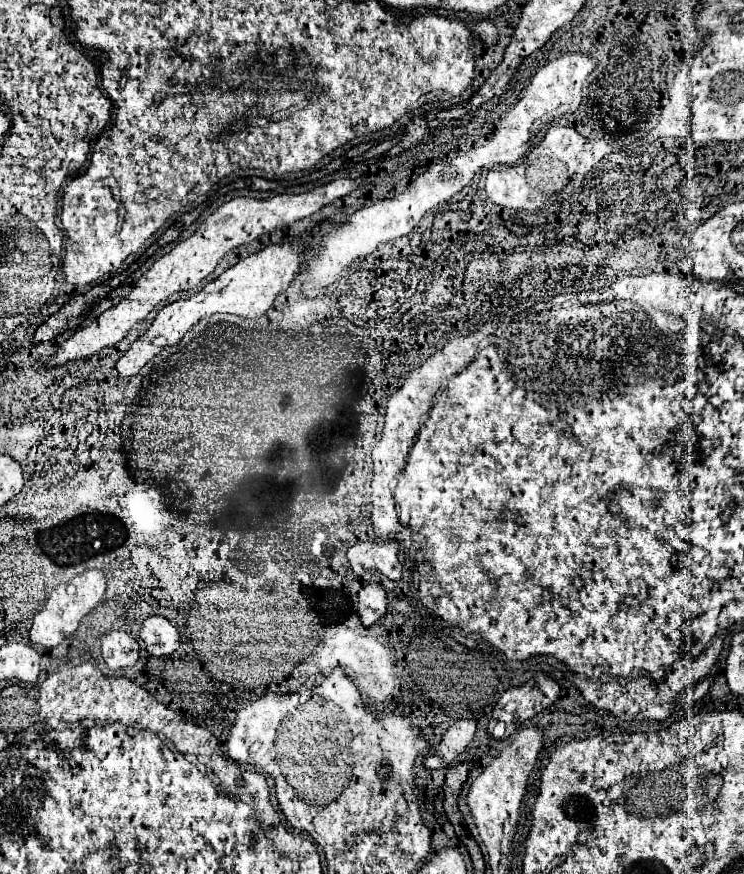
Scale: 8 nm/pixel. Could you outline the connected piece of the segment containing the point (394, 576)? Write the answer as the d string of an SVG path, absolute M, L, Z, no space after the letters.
M357 543L347 551L347 561L351 569L361 575L363 571L379 571L391 581L401 579L401 563L397 559L399 543Z

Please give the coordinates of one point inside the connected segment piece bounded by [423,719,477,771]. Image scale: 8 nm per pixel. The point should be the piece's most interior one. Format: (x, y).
(455, 740)

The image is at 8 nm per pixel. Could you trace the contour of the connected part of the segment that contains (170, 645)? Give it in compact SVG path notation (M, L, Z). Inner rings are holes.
M161 615L147 617L143 627L141 627L139 637L145 643L147 653L153 655L153 657L171 655L179 647L179 633L177 633L177 629Z

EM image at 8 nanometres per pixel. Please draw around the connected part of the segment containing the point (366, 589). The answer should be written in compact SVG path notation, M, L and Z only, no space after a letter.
M379 583L363 585L359 591L357 601L357 613L363 627L371 627L375 621L379 621L385 615L387 609L387 595Z

